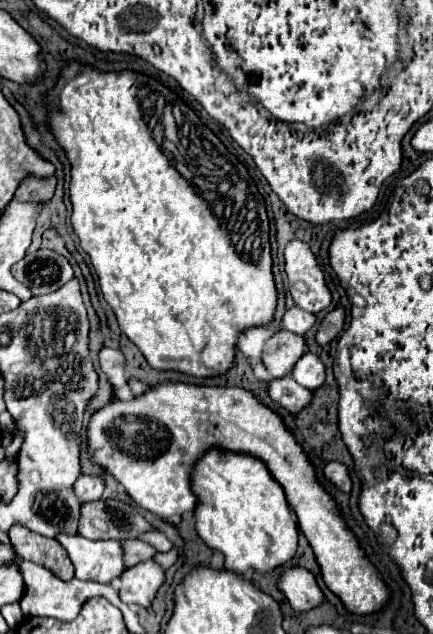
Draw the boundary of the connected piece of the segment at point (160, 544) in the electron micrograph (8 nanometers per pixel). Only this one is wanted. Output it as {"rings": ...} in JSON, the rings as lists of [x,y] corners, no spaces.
{"rings":[[[147,532],[141,536],[141,540],[147,540],[149,544],[153,544],[159,552],[169,552],[173,548],[173,542],[163,534],[163,532]]]}

